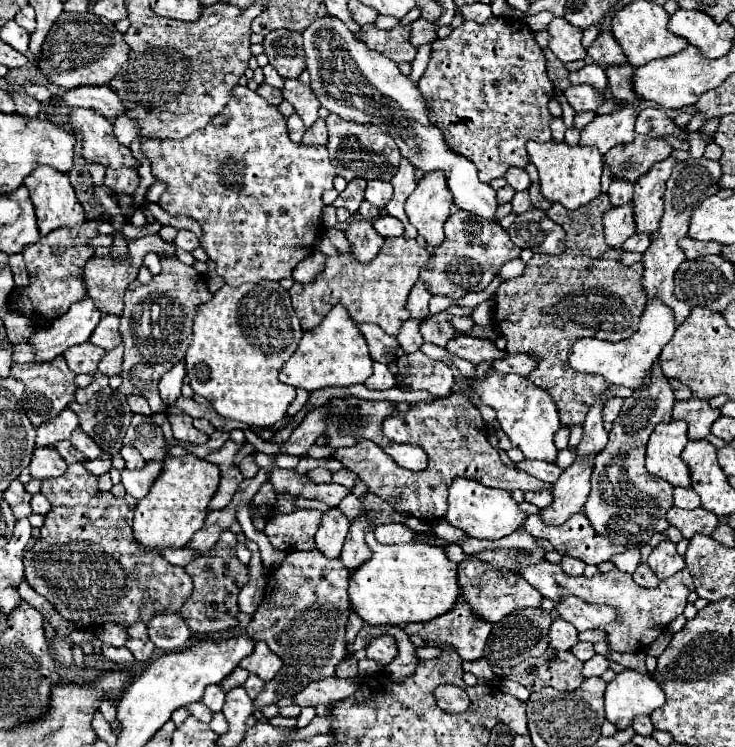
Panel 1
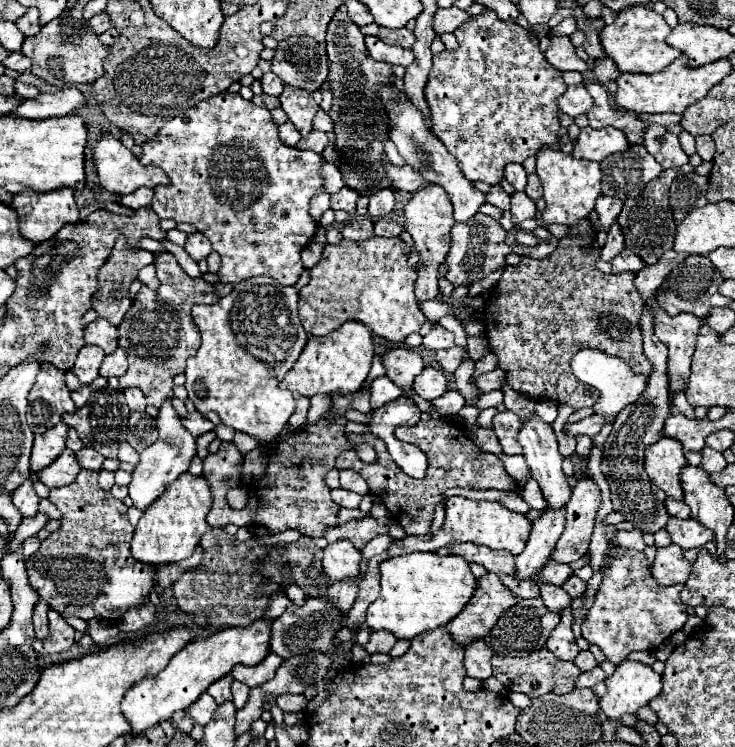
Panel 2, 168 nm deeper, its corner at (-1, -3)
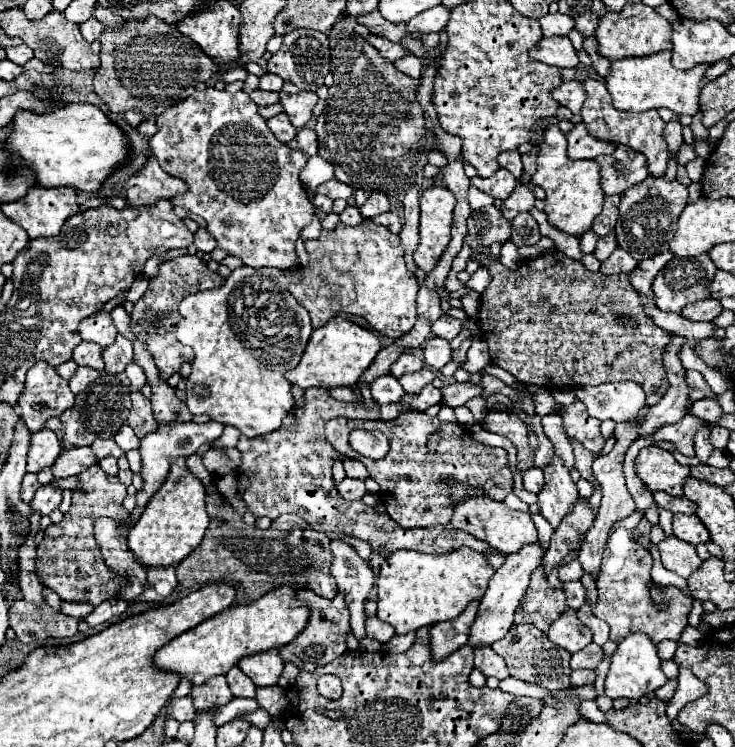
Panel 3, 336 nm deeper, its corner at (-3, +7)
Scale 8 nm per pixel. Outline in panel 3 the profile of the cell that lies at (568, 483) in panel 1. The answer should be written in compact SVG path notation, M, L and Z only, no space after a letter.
M530 544L524 546L518 554L508 554L506 562L494 572L494 576L490 578L488 590L484 594L484 598L480 600L478 606L478 614L476 620L472 622L470 628L470 638L468 638L468 646L470 648L478 648L478 646L492 646L496 640L500 640L512 626L514 622L514 612L522 600L524 590L528 588L530 582L530 574L534 568L538 568L542 562L542 548L540 544Z

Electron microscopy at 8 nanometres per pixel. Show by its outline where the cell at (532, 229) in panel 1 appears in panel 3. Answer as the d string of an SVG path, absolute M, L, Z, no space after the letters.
M520 212L514 220L512 220L512 242L516 246L534 246L540 240L540 230L536 220L528 214L528 212Z

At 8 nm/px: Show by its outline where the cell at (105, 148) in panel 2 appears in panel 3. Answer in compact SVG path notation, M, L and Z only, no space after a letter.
M148 158L146 166L126 182L126 198L132 206L154 206L158 200L172 200L186 190L186 182L166 174L156 158Z

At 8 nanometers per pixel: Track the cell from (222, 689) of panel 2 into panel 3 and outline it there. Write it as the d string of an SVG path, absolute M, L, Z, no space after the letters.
M214 676L208 678L202 686L194 686L190 692L190 698L194 702L194 708L200 710L210 710L212 706L228 704L234 696L228 688L228 682L224 676Z

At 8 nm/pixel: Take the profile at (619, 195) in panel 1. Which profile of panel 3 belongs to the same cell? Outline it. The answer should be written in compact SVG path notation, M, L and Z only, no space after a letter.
M606 196L604 198L604 210L596 216L592 232L596 232L598 236L606 236L614 230L616 220L618 220L618 204L620 204L620 196Z

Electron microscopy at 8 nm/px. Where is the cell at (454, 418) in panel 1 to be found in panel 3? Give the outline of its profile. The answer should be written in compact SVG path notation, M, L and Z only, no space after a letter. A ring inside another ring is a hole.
M406 412L400 414L396 420L348 420L348 418L334 418L330 422L326 422L326 440L344 456L348 458L356 458L360 460L368 472L370 478L374 478L380 484L380 500L386 506L388 516L398 522L402 528L424 528L424 526L438 526L438 524L448 524L452 518L452 510L456 504L462 502L462 498L468 498L466 490L468 488L480 488L484 490L484 496L504 502L504 498L512 492L512 484L514 484L514 474L508 466L508 454L502 448L488 448L484 444L478 444L474 440L470 440L465 434L466 429L458 423L443 423L438 418L428 416L426 412ZM356 428L366 428L366 430L380 430L388 442L390 442L390 450L386 454L386 458L380 460L372 460L366 458L362 454L358 454L356 450L352 450L352 446L348 444L348 434ZM439 433L441 440L438 448L430 450L427 442L430 434Z

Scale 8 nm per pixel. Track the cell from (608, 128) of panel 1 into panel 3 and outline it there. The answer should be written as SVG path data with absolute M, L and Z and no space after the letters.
M576 124L568 134L568 156L572 160L594 160L600 154L612 154L612 150L616 146L610 146L610 142L596 142L596 138L590 138L590 134L586 134L586 128L580 124Z

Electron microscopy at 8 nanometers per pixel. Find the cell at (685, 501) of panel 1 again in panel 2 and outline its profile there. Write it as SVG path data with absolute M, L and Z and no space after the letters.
M666 498L666 506L668 506L668 514L676 516L676 518L690 518L690 508L686 502L678 502L674 498Z

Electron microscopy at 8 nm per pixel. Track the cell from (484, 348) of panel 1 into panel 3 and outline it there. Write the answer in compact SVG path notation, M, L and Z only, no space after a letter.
M436 336L428 338L422 348L424 348L424 362L426 362L426 366L430 366L434 370L444 368L452 360L450 358L450 354L452 354L450 342L446 342L444 338L436 338Z

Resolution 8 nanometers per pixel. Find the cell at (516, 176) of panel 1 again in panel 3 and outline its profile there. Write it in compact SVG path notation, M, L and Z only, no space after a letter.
M518 150L502 152L502 154L498 156L498 162L500 162L500 166L502 166L502 168L510 170L516 178L520 178L520 176L522 176L522 158L520 158Z

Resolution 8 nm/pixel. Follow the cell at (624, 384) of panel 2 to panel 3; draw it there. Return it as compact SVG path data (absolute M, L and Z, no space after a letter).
M608 382L600 386L576 388L576 398L584 402L588 414L598 420L630 422L646 406L644 390L636 382Z

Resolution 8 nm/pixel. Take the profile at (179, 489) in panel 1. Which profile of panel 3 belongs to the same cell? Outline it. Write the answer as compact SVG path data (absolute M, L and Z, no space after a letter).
M176 458L170 464L170 474L166 482L152 496L134 528L130 528L128 546L134 552L136 560L146 568L178 566L202 542L206 528L208 528L206 490L202 482L188 472L186 460Z

